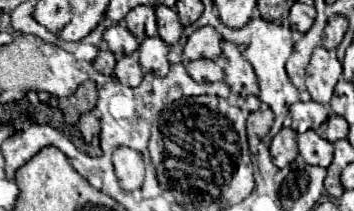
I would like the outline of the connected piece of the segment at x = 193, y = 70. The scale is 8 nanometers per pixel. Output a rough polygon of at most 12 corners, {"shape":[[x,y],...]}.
{"shape":[[206,58],[188,62],[186,70],[196,82],[224,78],[220,64]]}

